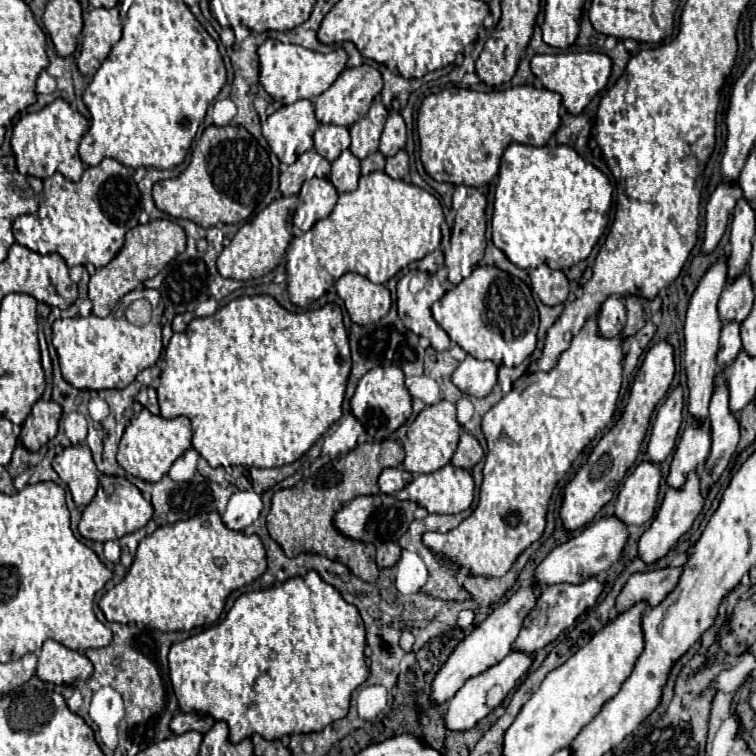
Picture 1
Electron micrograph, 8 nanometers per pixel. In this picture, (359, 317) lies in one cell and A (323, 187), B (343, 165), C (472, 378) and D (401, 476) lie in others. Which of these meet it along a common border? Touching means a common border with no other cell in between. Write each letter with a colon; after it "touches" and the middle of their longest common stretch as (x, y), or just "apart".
A: touches (321, 218)
B: touches (354, 188)
C: apart
D: apart

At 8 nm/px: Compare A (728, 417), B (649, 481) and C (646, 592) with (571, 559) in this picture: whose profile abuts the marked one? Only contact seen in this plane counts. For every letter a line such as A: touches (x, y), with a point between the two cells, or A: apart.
A: apart
B: touches (620, 519)
C: apart

